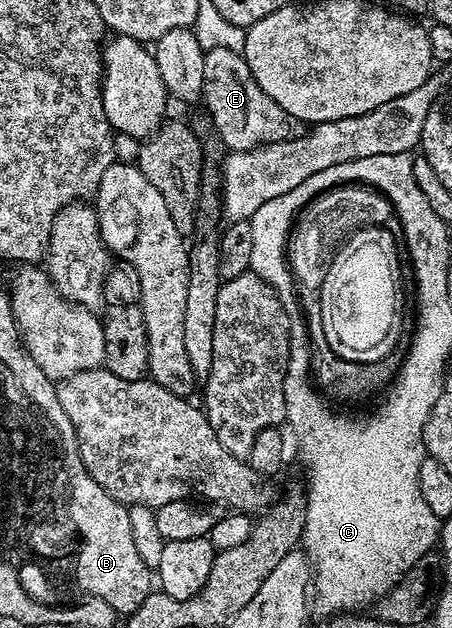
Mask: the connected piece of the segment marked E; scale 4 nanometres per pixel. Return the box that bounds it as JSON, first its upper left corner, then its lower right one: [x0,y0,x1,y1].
[203,49,296,152]

